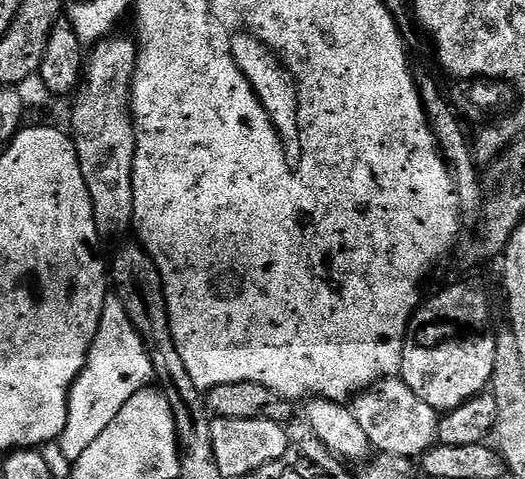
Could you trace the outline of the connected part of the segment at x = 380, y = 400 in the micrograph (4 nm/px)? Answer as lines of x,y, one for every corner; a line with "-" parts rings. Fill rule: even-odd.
399,377
382,379
381,382
362,391
352,400
351,410
355,421
367,433
370,448
382,455
407,457
416,460
424,456
438,442
437,424
439,413
425,401
419,401
411,389

